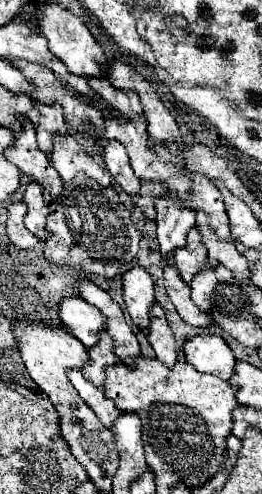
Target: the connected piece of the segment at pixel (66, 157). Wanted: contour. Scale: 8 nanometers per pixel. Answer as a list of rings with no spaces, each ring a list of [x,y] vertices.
[[[54,134],[50,164],[56,168],[62,180],[72,180],[80,170],[98,180],[102,186],[110,186],[108,172],[78,144],[70,134]]]

